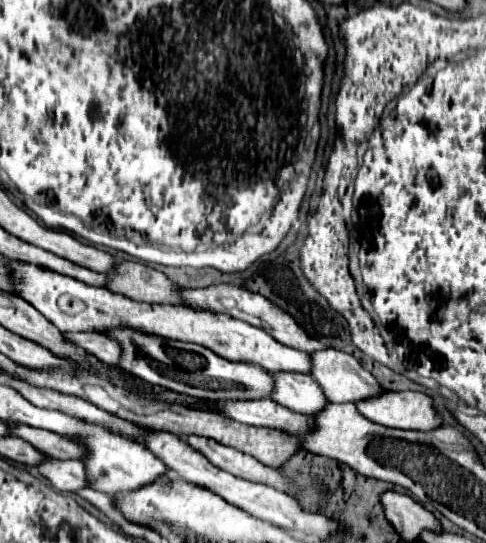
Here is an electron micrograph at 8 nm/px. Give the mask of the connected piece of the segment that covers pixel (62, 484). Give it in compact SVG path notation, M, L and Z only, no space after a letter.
M48 458L48 462L40 464L38 472L50 482L50 486L54 490L60 490L60 492L88 488L88 480L84 476L84 466L82 466L82 462L76 462L76 460Z

